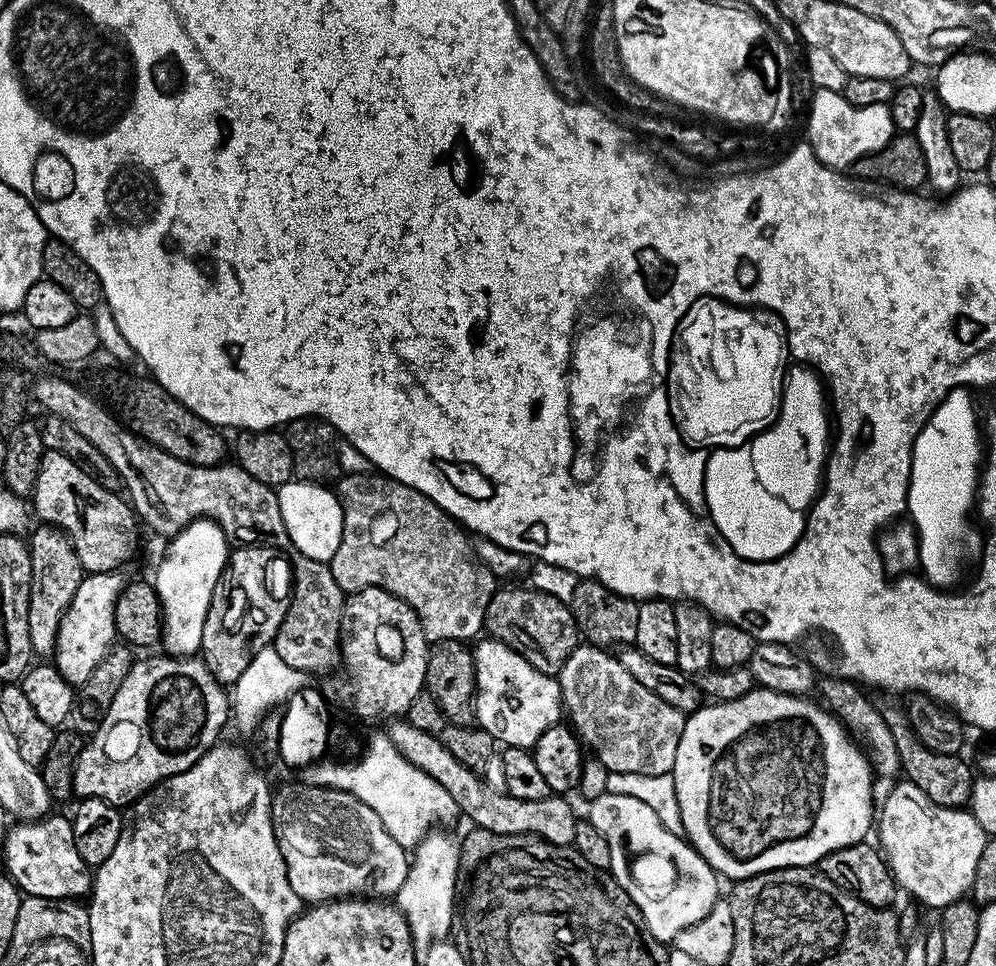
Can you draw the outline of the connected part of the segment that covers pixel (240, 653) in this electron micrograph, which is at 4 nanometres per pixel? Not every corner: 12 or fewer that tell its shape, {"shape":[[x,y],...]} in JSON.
{"shape":[[236,546],[202,626],[225,686],[275,641],[292,599],[279,548]]}

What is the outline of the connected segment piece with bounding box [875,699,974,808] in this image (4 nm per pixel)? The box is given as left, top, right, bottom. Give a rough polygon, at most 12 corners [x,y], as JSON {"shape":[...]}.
{"shape":[[875,701],[903,779],[930,802],[964,808],[974,768],[921,744],[896,704]]}

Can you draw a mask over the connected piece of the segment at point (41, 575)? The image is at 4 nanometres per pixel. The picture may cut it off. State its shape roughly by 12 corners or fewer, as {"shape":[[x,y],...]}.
{"shape":[[31,529],[28,629],[56,651],[64,611],[86,573],[64,529]]}

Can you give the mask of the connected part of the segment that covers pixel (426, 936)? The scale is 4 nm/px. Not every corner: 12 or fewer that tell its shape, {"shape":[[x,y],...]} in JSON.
{"shape":[[461,841],[416,845],[394,897],[413,945],[431,948],[458,908]]}

